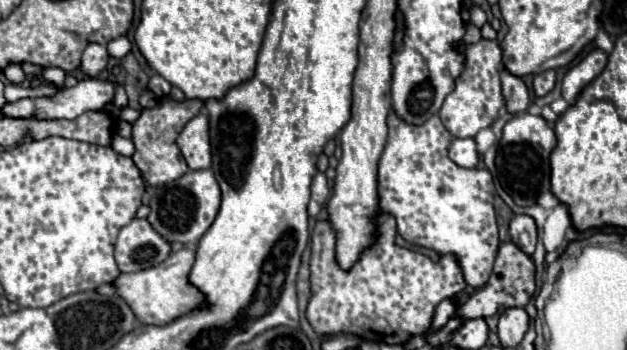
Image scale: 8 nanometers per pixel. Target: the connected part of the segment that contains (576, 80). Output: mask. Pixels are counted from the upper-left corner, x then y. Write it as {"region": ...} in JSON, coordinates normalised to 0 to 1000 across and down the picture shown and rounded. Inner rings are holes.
{"region":[[[951,143],[944,154],[938,154],[922,189],[909,194],[896,229],[896,280],[906,297],[915,297],[915,286],[922,280],[922,269],[928,263],[928,251],[935,240],[941,240],[967,189],[967,149]]]}

